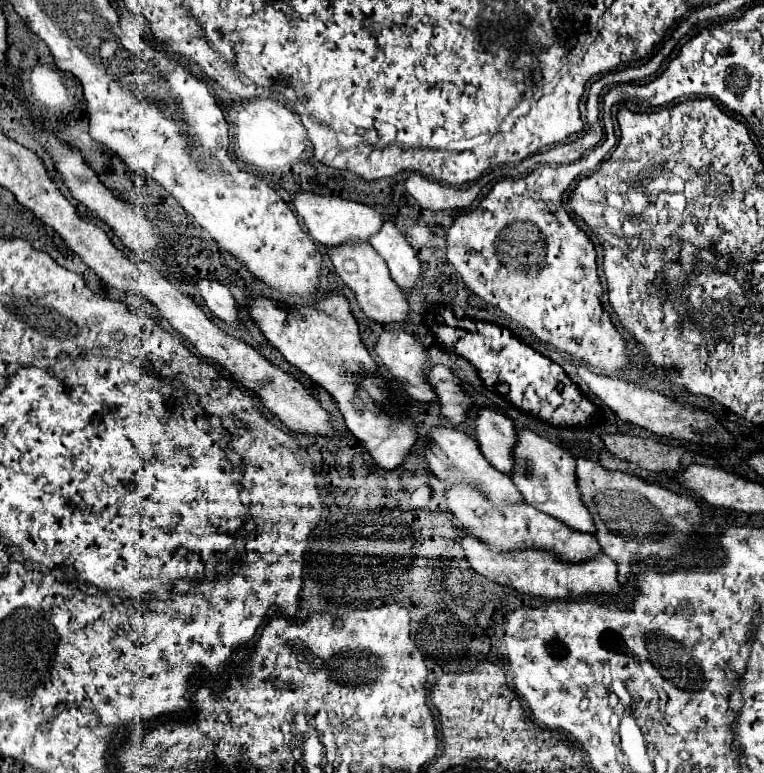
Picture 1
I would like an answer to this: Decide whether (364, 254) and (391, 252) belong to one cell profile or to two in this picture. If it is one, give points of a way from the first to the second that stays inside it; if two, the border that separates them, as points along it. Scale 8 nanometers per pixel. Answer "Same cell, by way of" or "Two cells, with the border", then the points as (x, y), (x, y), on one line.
Two cells, with the border (369, 241), (370, 245), (374, 247), (386, 262), (388, 269), (391, 271), (392, 279), (398, 284), (398, 287), (403, 289)

